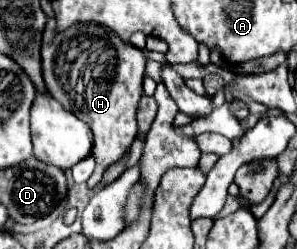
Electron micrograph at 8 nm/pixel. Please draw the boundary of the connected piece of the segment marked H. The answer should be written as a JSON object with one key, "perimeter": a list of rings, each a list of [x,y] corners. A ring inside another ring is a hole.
{"perimeter":[[[49,19],[43,31],[43,79],[51,97],[91,127],[97,167],[87,185],[97,187],[105,167],[119,161],[137,135],[137,105],[143,95],[147,57],[143,49],[123,43],[99,23],[79,23],[67,31],[55,31],[55,25],[55,19]]]}

